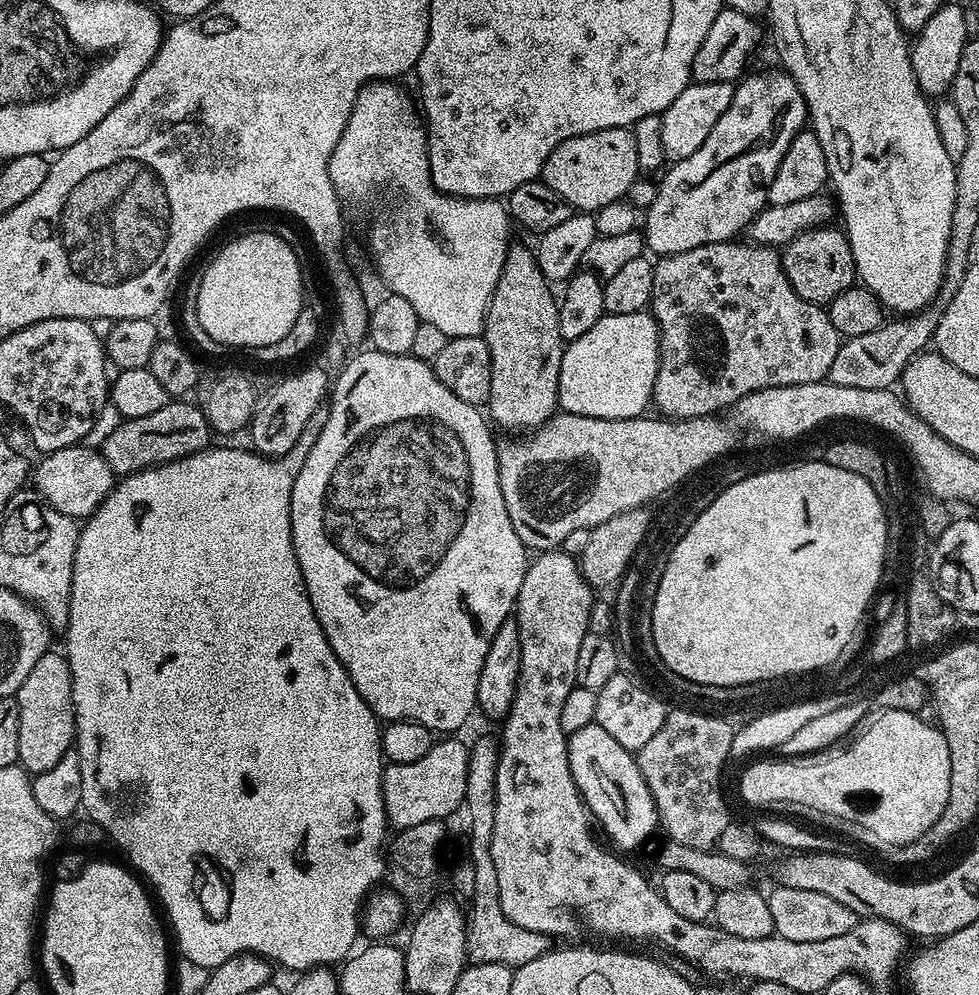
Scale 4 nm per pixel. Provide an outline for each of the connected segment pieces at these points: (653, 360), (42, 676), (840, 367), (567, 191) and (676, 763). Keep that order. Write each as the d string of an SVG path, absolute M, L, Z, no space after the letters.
M651 311L605 314L586 334L566 344L560 367L559 407L570 414L611 420L645 415L652 404L659 365L660 327Z
M50 650L38 662L34 662L34 670L26 674L26 682L16 691L18 702L18 754L19 763L25 772L35 774L50 770L72 747L76 738L76 711L72 701L72 675L67 655Z
M933 301L922 310L885 321L878 330L860 334L856 338L845 339L834 356L827 379L838 386L858 389L891 389L903 377L905 366L913 357L925 351L935 339L938 322L942 320L945 308Z
M626 128L598 130L574 138L566 138L546 158L544 169L539 174L554 194L562 194L574 210L599 213L599 208L608 208L625 199L631 184L641 175L638 166L638 149L634 146L631 131Z
M676 708L665 715L662 730L646 742L640 751L635 753L636 764L646 778L646 786L656 803L656 815L659 827L665 832L668 840L682 846L715 849L723 830L730 822L728 804L724 801L724 792L720 789L720 771L724 768L724 759L732 756L732 728L727 719L721 716L707 716L704 712L687 712Z

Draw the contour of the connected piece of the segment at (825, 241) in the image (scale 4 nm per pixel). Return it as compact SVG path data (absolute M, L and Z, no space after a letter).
M832 227L811 228L798 234L798 238L784 245L780 258L786 278L794 286L794 294L821 306L838 298L842 290L853 287L858 280L847 235L839 227Z

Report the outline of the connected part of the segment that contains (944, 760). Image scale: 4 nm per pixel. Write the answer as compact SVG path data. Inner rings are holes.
M902 710L881 711L880 717L857 738L853 744L825 748L812 755L789 756L778 760L760 758L740 776L740 796L748 804L801 804L812 812L845 820L865 828L876 840L899 846L909 844L934 822L938 814L946 810L950 794L950 750L946 738L935 723L927 724L923 715Z

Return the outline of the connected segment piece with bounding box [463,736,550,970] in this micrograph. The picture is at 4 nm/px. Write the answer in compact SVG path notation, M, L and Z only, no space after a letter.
M484 736L471 741L468 750L468 773L466 774L466 794L463 807L468 808L468 820L472 823L472 837L468 840L468 852L474 866L474 894L467 909L468 917L468 960L473 964L498 962L513 970L526 962L534 962L544 952L549 951L549 937L522 930L510 918L504 916L502 902L498 898L498 873L494 871L492 857L492 831L494 830L494 810L496 809L496 767L500 750L495 739Z

